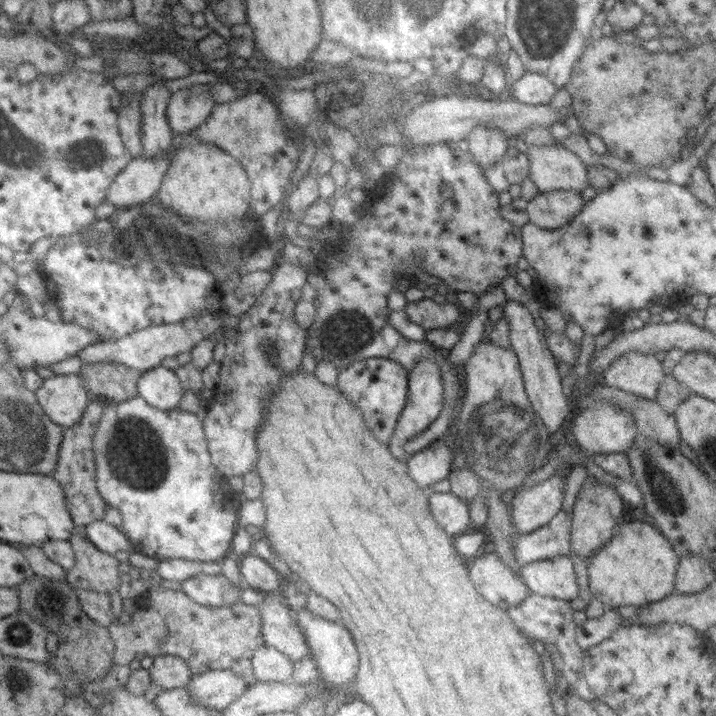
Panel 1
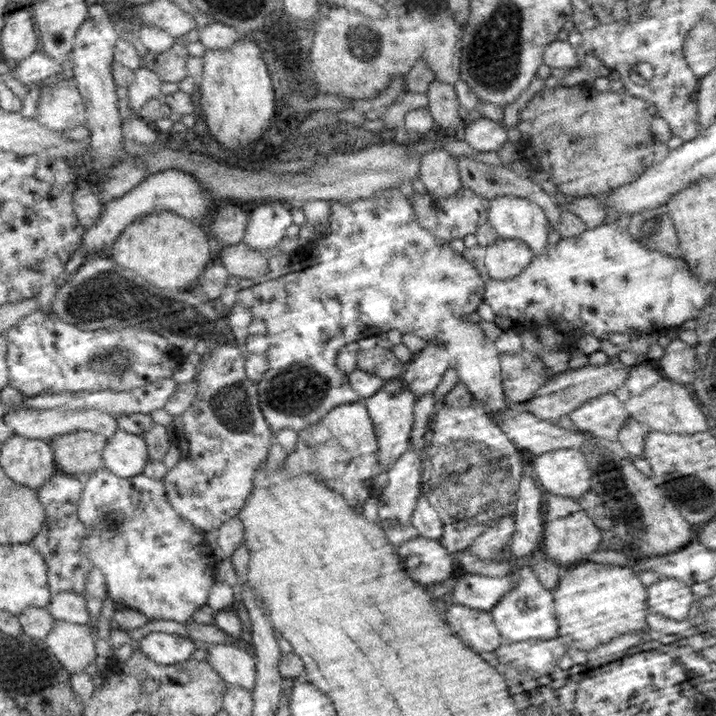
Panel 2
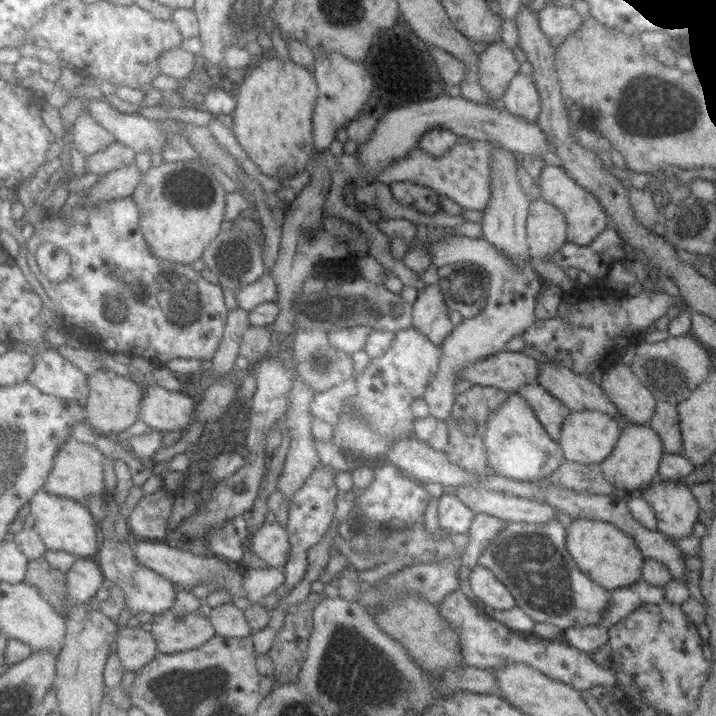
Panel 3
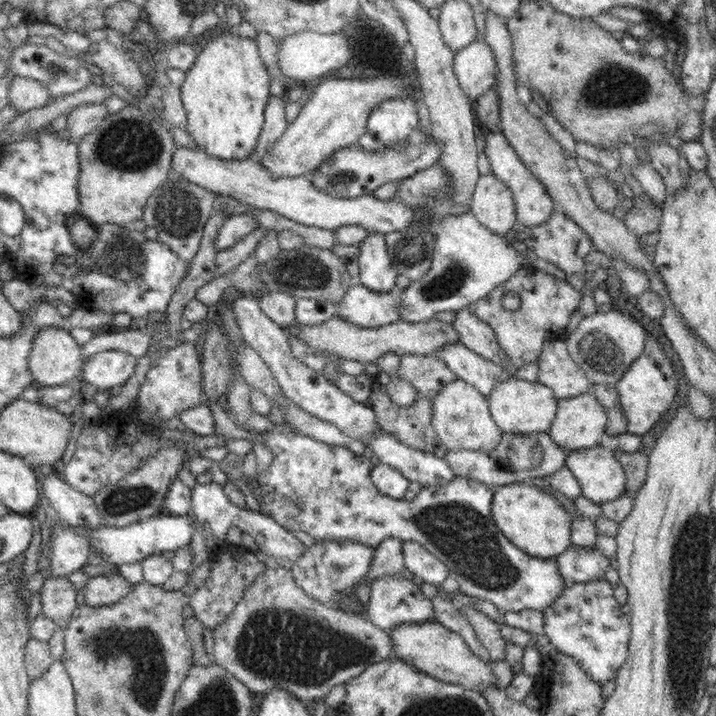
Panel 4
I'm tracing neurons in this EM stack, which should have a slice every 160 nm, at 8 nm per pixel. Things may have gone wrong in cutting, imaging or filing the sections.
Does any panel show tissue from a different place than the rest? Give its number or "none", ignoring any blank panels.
none

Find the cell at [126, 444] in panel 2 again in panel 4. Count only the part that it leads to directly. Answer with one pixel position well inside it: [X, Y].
[110, 368]

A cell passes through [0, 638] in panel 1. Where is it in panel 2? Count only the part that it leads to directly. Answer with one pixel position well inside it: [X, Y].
[0, 703]

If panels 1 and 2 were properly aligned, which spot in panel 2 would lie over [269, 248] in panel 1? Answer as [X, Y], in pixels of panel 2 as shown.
[228, 303]

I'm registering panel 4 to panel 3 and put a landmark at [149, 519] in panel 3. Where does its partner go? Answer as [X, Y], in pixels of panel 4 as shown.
[84, 471]

